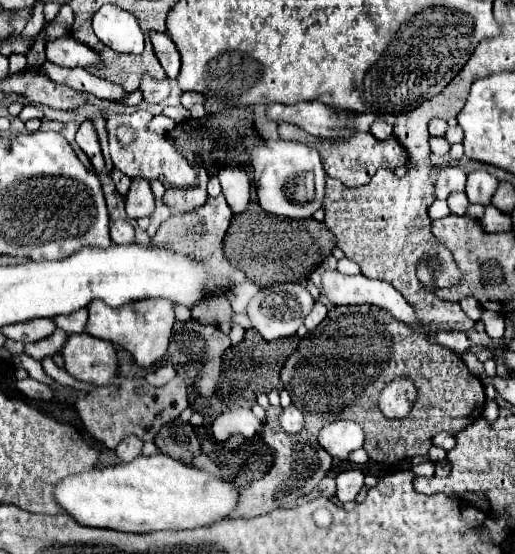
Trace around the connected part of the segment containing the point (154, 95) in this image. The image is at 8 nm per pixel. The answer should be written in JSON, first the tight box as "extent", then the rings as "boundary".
{"extent":[139,77,169,103],"boundary":[[[143,77],[139,89],[143,91],[143,99],[145,101],[149,101],[149,103],[161,103],[169,95],[169,79],[165,77],[161,81],[155,81],[151,77]]]}

